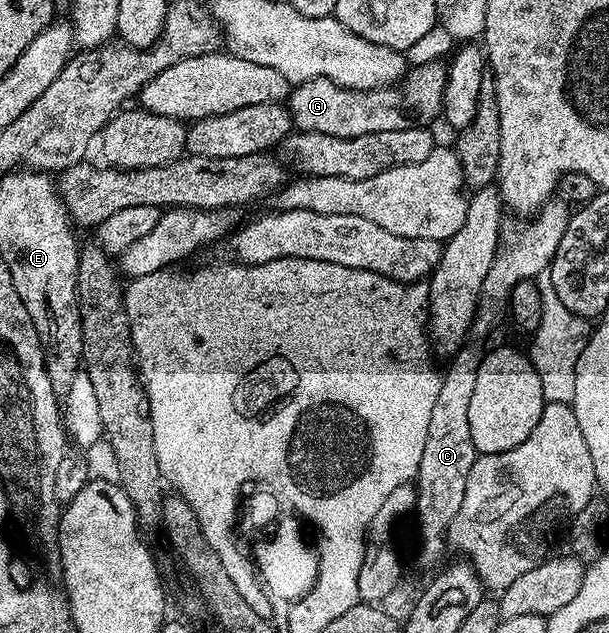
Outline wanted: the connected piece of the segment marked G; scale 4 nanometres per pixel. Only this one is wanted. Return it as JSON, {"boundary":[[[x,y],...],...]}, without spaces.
{"boundary":[[[432,61],[412,66],[401,79],[403,92],[395,91],[397,89],[394,86],[373,88],[371,91],[358,91],[357,89],[342,87],[341,84],[335,84],[334,81],[329,79],[310,79],[298,84],[289,96],[289,110],[292,124],[300,131],[325,133],[329,137],[345,137],[346,139],[349,137],[361,137],[369,133],[396,131],[405,126],[405,119],[402,119],[399,115],[395,115],[395,107],[401,106],[402,103],[405,110],[412,111],[419,118],[416,120],[438,120],[443,109],[443,94],[445,93],[445,85],[447,84],[447,69],[448,64],[443,61]]]}

